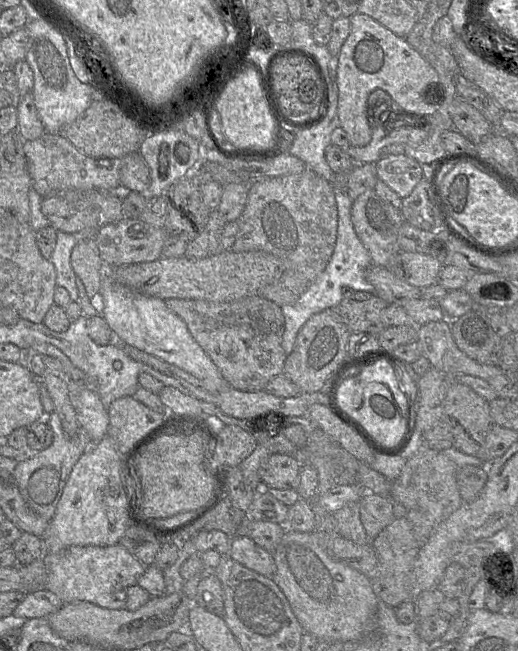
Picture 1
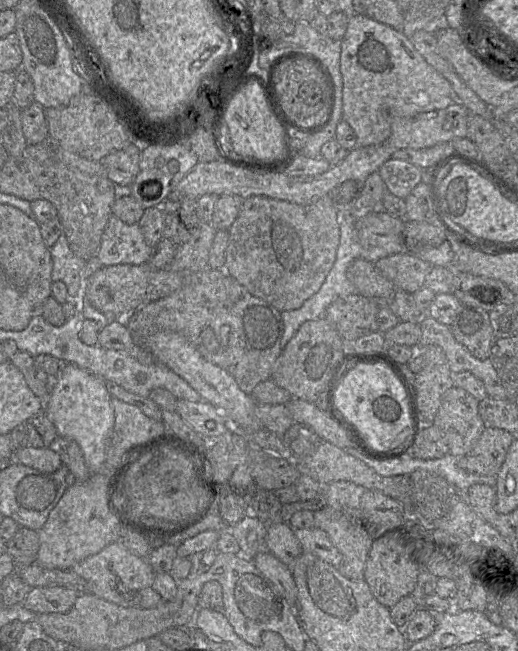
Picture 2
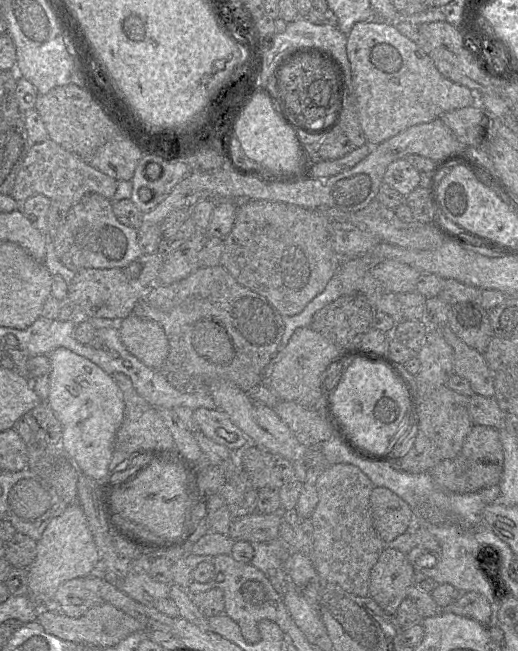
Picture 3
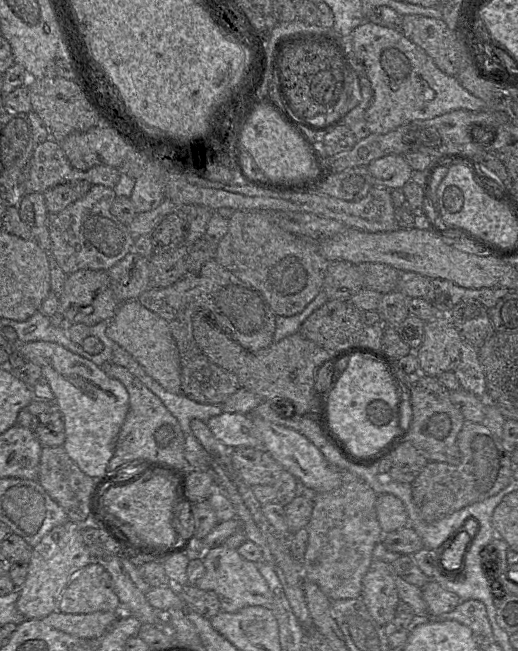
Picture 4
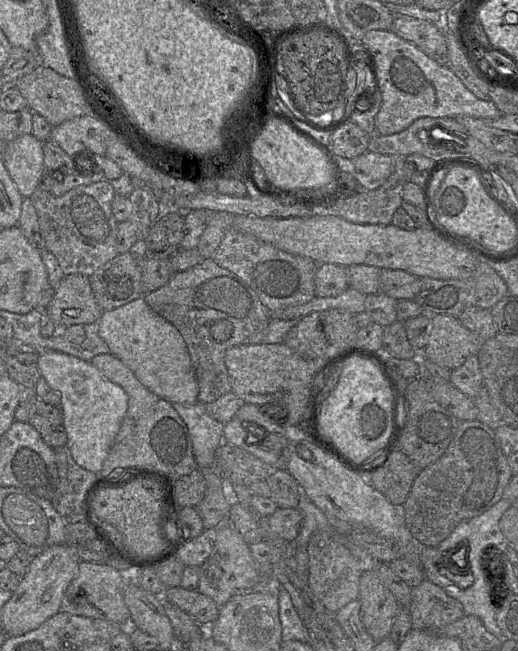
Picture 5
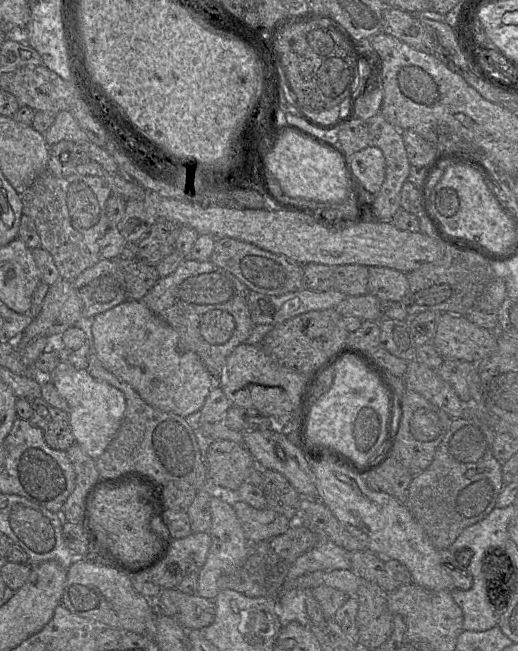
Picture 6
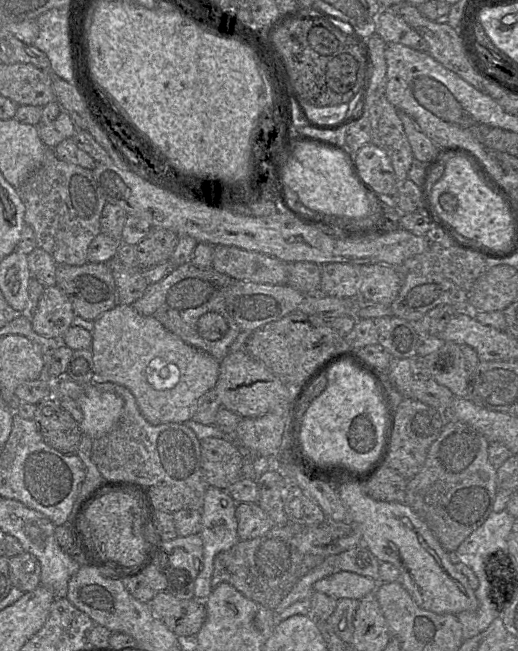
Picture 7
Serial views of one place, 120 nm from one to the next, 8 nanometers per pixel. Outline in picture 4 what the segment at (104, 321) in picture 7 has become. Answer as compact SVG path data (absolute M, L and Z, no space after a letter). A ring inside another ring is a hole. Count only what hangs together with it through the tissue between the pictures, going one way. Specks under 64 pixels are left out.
M138 300L119 305L109 321L106 335L125 349L167 391L181 393L181 366L176 342L168 323L158 314L144 307Z

